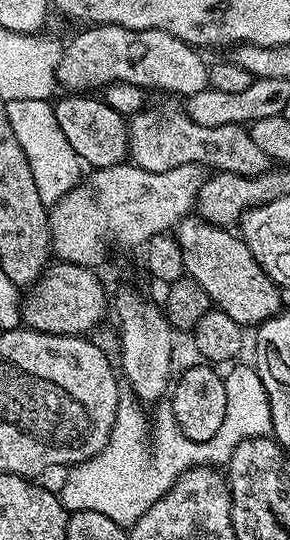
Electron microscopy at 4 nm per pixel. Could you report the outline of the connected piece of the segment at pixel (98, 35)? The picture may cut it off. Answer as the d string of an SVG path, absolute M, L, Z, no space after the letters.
M96 25L93 27L83 28L83 33L78 33L69 42L65 42L62 50L62 58L59 61L57 84L66 91L102 91L108 85L116 85L118 83L126 83L138 86L140 89L153 91L153 89L163 89L166 93L179 93L182 99L196 95L197 92L204 91L208 88L210 83L210 71L208 68L208 61L201 57L199 50L188 44L187 41L176 39L172 35L168 35L168 31L160 31L159 29L125 29L119 25Z

